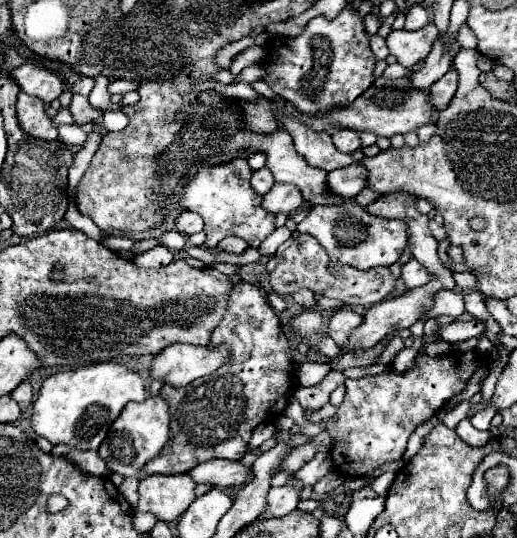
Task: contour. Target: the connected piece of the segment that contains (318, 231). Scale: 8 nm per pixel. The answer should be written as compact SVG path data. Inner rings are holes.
M344 200L342 204L332 206L314 206L314 210L310 208L308 216L298 224L298 232L314 236L330 254L330 272L338 272L342 266L354 266L360 270L390 266L402 256L408 244L406 222L372 216L354 200Z

